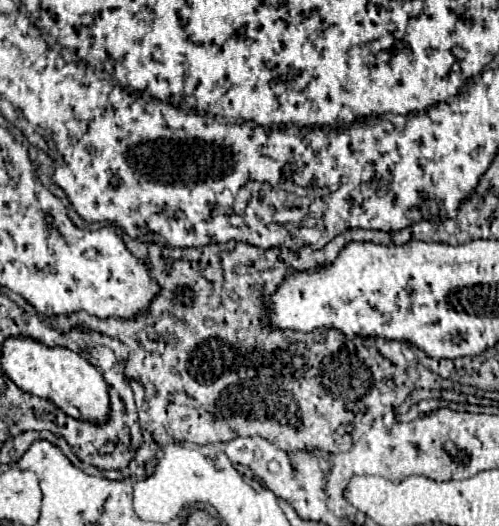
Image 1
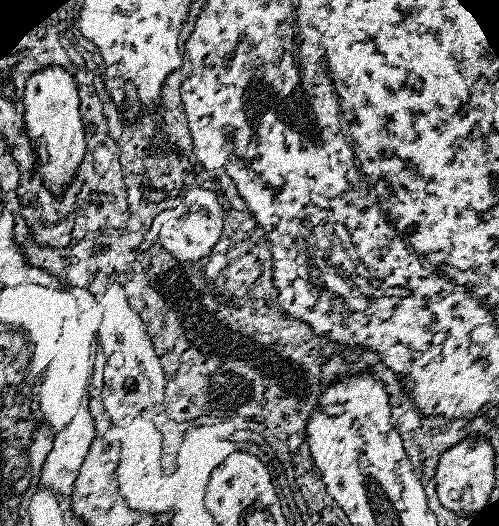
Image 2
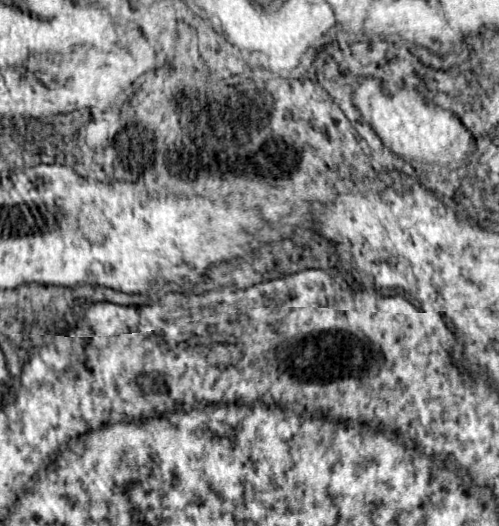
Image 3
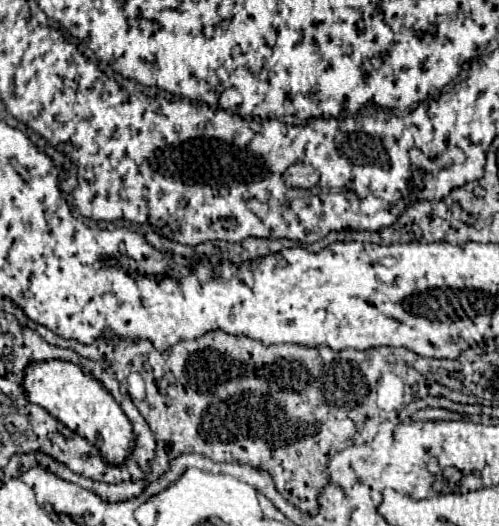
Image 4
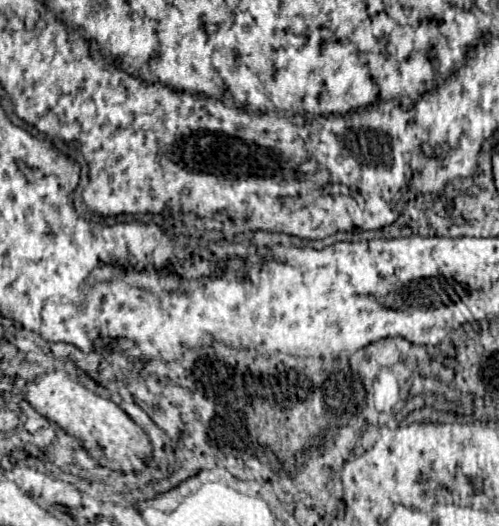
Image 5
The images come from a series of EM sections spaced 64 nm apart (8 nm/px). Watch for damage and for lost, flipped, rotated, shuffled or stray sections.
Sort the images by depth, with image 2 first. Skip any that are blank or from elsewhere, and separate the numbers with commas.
2, 1, 3, 4, 5

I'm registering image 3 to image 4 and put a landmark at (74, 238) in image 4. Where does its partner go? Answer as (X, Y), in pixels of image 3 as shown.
(415, 281)

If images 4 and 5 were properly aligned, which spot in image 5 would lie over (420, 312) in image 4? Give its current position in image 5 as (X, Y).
(416, 300)

